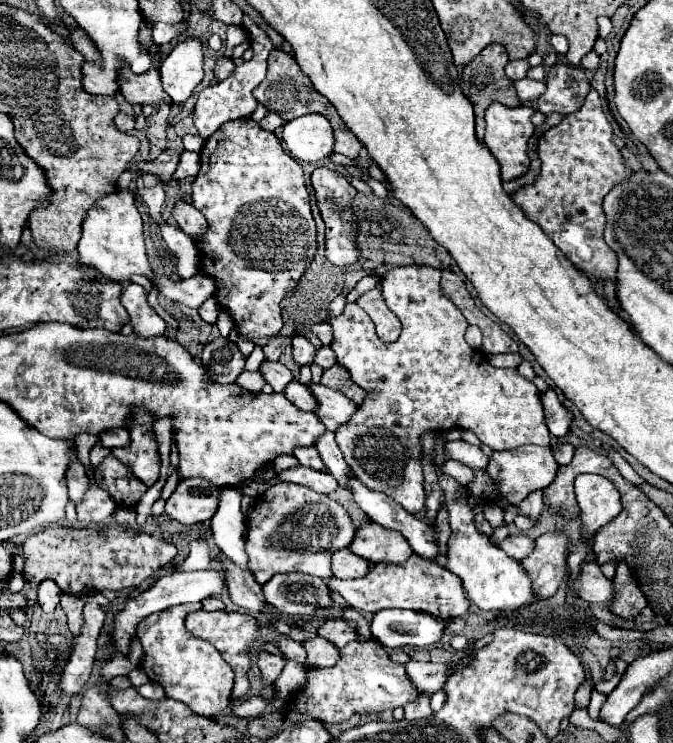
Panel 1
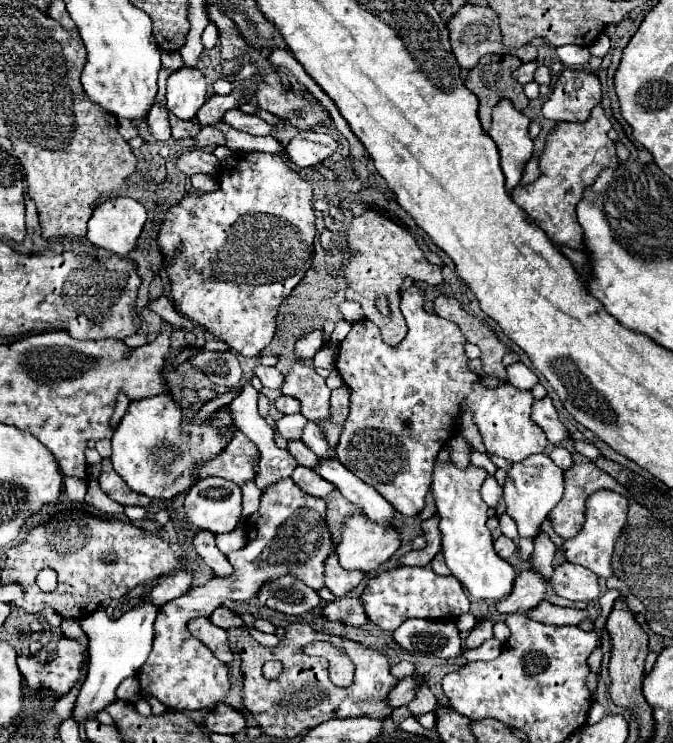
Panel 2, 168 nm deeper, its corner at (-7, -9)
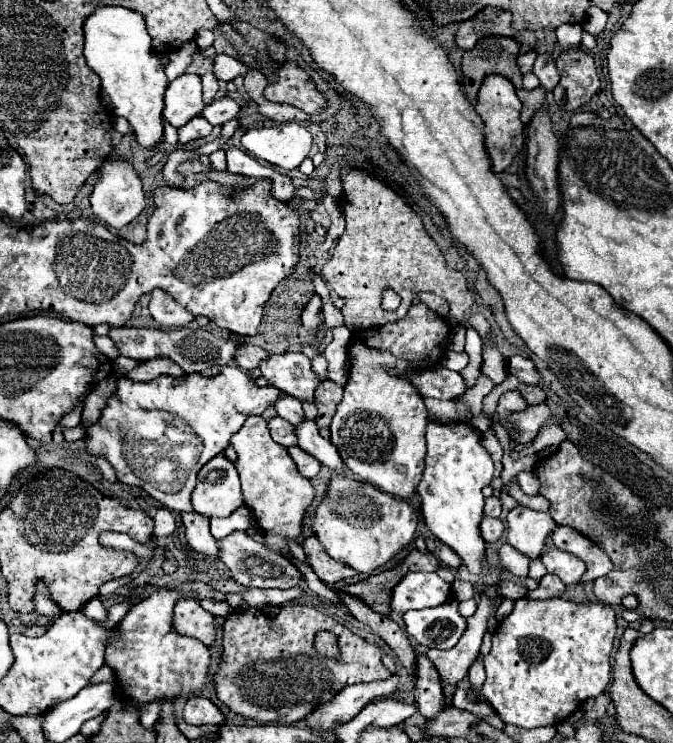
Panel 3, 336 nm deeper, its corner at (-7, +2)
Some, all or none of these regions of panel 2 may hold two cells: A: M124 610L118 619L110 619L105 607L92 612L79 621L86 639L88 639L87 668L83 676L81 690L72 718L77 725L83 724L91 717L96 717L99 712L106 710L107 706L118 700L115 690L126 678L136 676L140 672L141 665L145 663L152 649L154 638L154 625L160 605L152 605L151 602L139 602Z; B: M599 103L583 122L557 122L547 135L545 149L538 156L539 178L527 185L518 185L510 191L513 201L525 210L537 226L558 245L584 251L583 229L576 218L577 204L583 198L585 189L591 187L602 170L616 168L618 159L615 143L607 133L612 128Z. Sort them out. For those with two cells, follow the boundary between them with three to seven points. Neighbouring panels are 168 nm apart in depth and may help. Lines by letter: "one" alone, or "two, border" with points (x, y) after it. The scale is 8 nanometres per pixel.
A: one
B: one

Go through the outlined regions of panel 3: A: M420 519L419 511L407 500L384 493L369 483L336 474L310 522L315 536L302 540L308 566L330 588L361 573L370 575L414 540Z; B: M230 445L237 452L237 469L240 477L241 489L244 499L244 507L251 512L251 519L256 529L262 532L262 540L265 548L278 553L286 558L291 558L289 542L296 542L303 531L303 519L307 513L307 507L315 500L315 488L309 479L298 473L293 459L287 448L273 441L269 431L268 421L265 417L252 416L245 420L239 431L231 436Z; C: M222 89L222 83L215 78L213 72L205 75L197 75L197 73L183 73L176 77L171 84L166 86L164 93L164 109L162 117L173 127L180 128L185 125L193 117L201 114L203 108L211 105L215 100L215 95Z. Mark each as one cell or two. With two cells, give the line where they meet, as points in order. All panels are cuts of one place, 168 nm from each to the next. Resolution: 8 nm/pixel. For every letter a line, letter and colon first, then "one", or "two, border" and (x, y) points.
A: two, border (315, 536), (327, 553), (342, 563), (355, 568), (360, 573)
B: one
C: two, border (200, 75), (201, 98), (206, 105)

